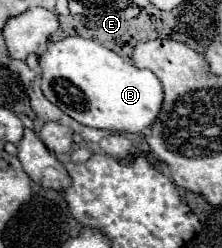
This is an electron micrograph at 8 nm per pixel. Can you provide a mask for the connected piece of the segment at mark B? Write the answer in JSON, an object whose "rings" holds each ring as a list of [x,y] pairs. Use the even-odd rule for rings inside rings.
{"rings":[[[76,35],[76,37],[64,37],[60,41],[50,43],[42,53],[38,53],[38,63],[42,69],[44,97],[82,125],[118,131],[118,133],[138,133],[138,131],[148,129],[160,111],[162,99],[164,99],[162,85],[152,71],[134,67],[131,53],[128,59],[124,59],[122,55],[116,55],[114,51],[106,49],[104,45],[96,41]]]}

